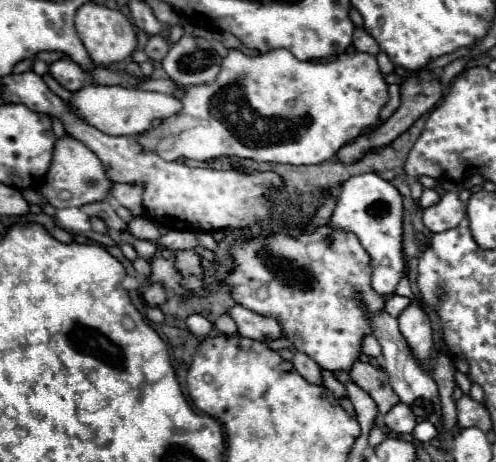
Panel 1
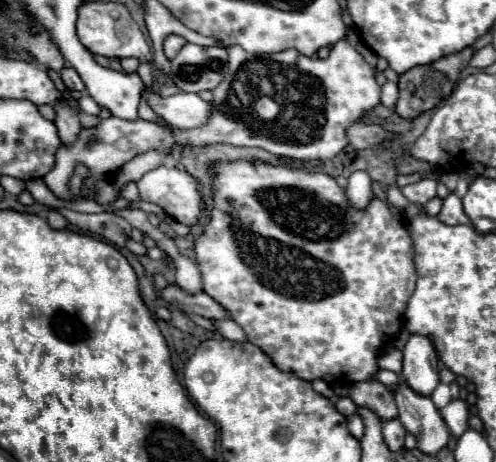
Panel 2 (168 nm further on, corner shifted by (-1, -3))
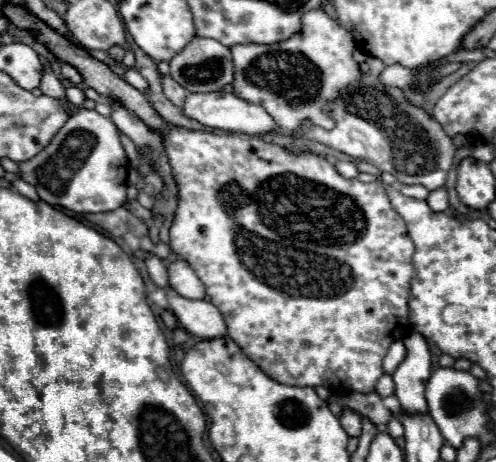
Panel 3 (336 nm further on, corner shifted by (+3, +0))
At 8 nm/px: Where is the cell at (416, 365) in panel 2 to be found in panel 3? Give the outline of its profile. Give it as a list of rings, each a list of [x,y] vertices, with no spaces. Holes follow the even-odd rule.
[[[410,332],[402,342],[408,348],[408,356],[392,374],[396,384],[394,394],[398,396],[404,414],[426,414],[428,406],[424,390],[432,374],[430,350],[426,346],[426,340],[418,332]]]

